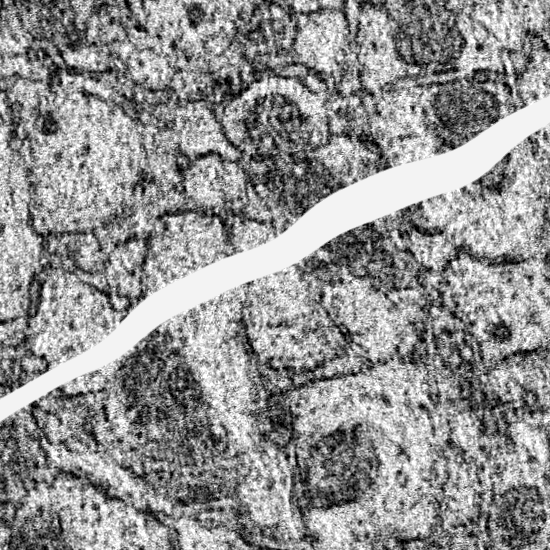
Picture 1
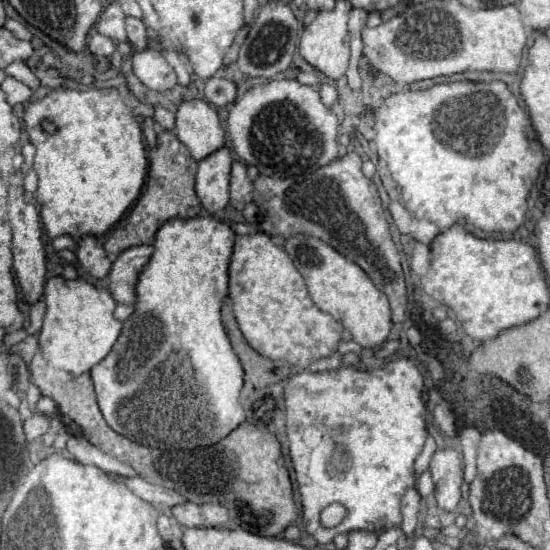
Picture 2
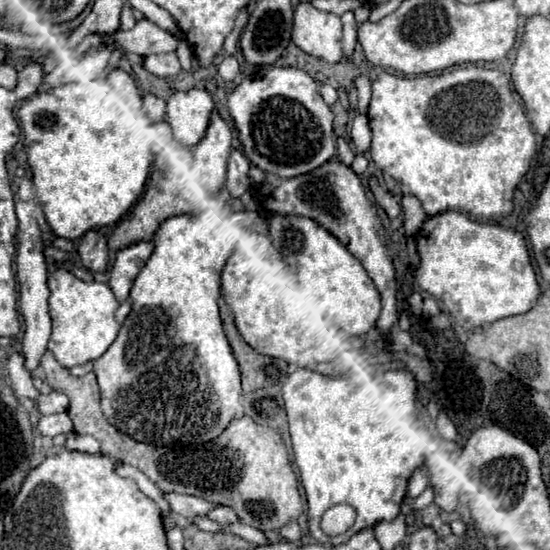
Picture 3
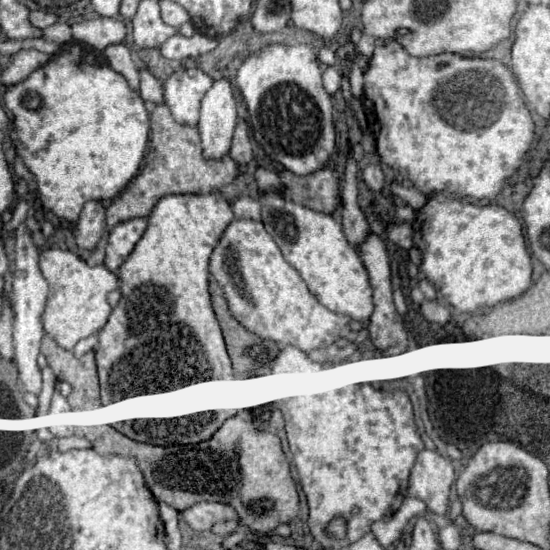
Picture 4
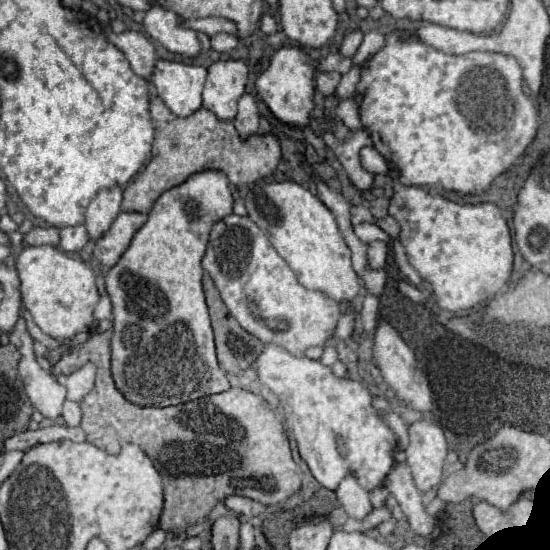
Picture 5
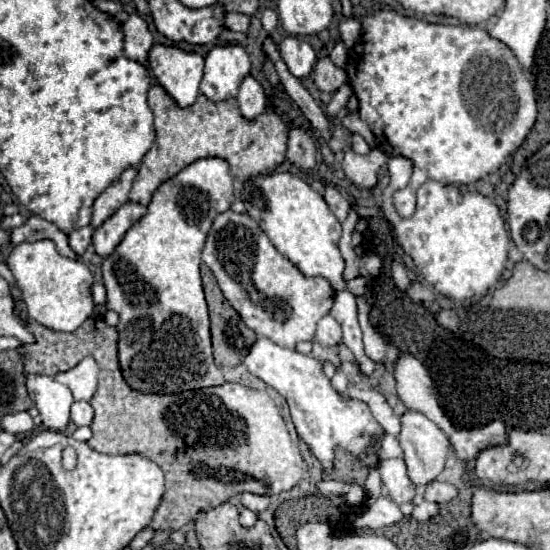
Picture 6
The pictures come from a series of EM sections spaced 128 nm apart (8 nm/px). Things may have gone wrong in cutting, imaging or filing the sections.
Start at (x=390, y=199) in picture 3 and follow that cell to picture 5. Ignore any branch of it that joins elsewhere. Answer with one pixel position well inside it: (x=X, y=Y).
(x=370, y=158)

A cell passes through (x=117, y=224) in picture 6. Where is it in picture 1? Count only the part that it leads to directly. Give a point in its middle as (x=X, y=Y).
(x=122, y=272)

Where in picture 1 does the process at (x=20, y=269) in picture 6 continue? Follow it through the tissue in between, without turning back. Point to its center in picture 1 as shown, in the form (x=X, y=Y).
(x=74, y=328)

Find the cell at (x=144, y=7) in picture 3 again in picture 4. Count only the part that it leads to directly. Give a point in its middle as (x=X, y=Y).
(x=175, y=15)

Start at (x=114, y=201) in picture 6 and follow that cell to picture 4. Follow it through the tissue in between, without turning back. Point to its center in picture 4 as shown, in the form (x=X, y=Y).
(x=90, y=230)

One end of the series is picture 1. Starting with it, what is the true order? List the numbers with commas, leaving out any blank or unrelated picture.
1, 2, 3, 4, 5, 6

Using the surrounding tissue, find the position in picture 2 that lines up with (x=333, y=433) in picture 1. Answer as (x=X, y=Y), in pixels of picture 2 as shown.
(x=328, y=425)

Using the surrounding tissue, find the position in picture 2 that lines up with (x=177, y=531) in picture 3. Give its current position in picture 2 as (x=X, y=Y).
(x=173, y=527)

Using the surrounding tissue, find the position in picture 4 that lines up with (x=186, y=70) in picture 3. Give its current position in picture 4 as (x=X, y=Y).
(x=189, y=62)

